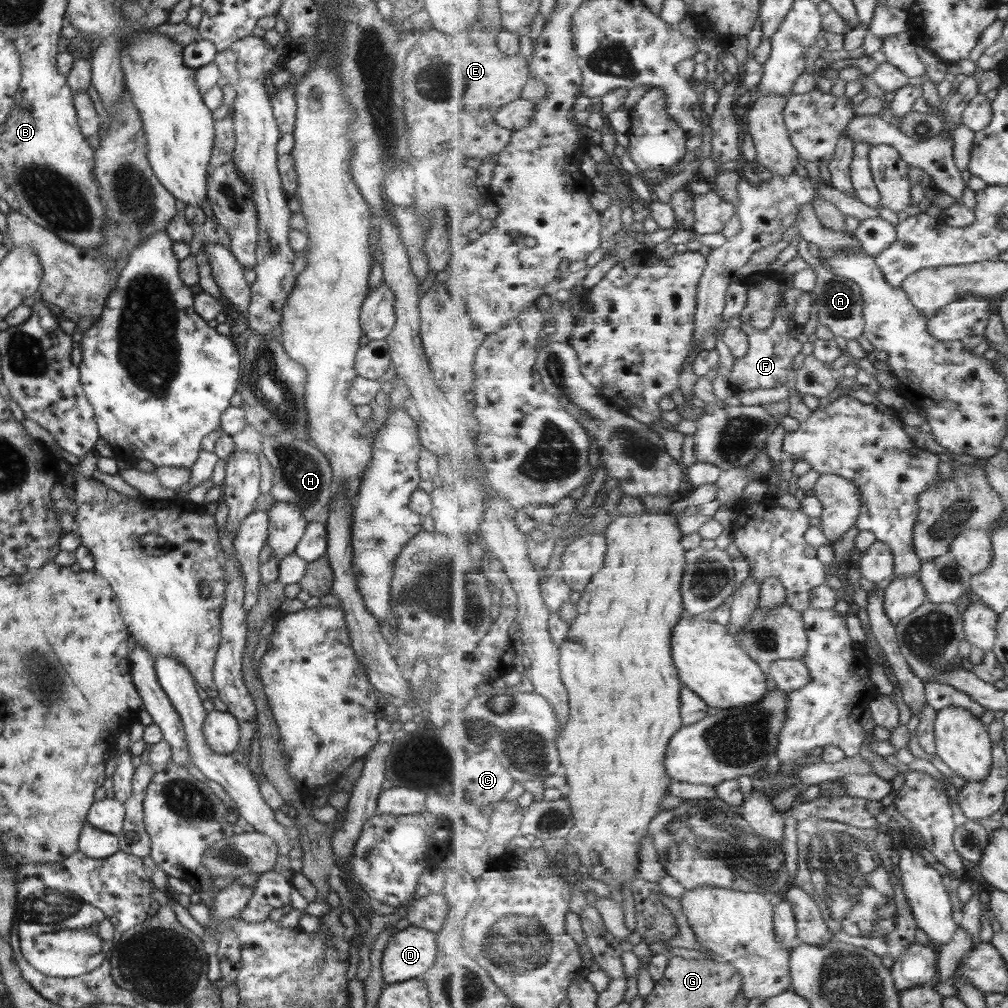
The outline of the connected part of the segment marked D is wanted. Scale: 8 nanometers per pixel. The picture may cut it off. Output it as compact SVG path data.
M409 925L393 933L380 960L384 984L419 979L434 963L436 954L435 935L428 930Z

